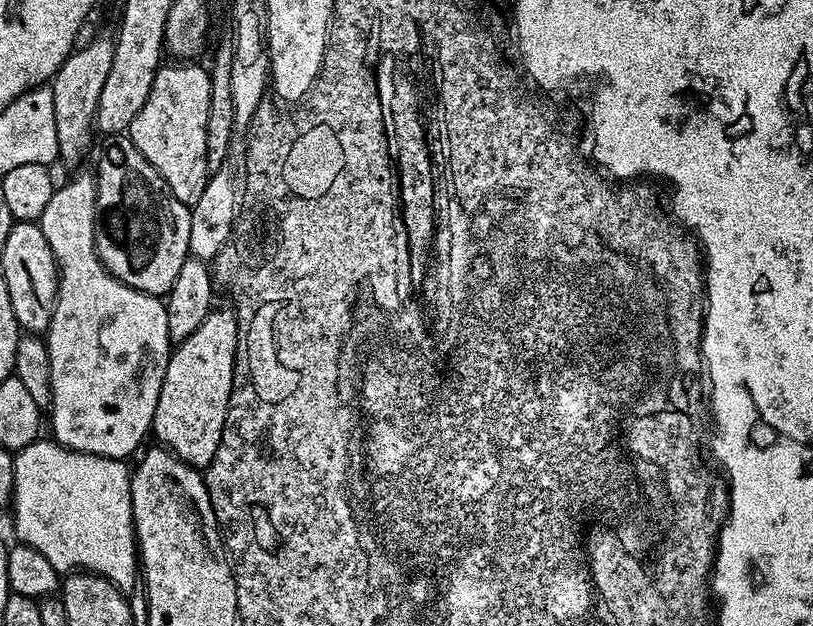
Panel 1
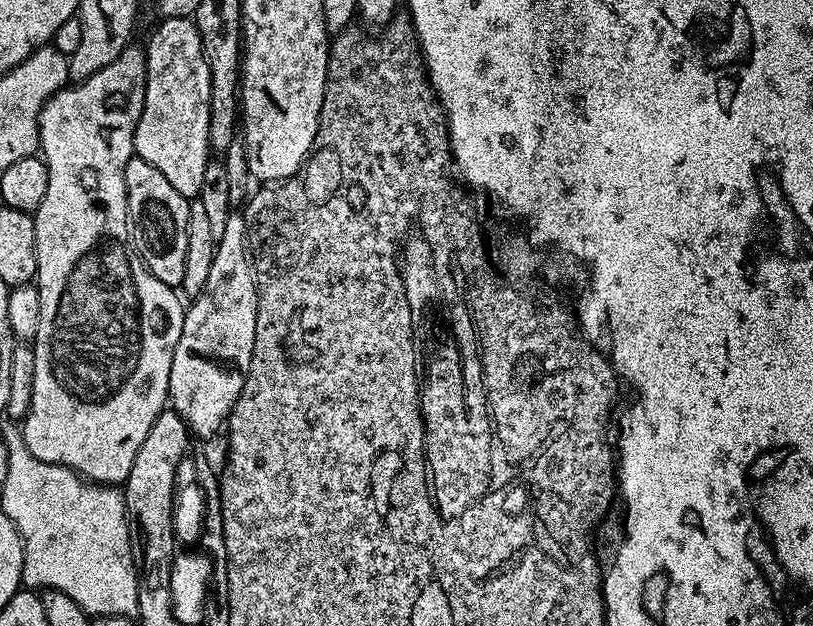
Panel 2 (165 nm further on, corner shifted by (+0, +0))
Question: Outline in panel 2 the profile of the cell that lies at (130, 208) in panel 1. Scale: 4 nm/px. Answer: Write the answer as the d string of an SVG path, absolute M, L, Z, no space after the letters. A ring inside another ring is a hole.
M133 155L130 162L126 162L126 194L128 195L128 231L132 238L132 246L140 255L149 272L154 274L162 282L166 282L174 289L180 288L182 282L182 270L186 270L186 222L188 221L189 197L178 194L166 177L150 162L143 160L141 156Z

